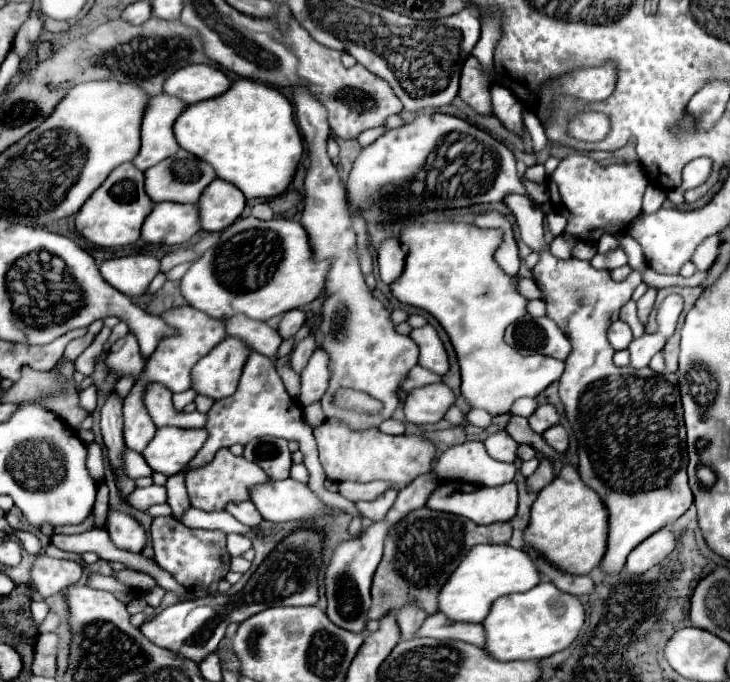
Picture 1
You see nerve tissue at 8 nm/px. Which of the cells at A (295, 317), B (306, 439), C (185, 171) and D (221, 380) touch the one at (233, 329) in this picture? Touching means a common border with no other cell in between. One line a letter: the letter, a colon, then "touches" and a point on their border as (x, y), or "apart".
A: touches (278, 333)
B: touches (262, 354)
C: apart
D: touches (241, 340)

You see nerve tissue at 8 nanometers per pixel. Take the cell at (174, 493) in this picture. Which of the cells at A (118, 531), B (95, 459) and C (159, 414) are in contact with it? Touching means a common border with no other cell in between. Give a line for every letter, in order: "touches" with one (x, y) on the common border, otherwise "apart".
A: apart
B: apart
C: apart

